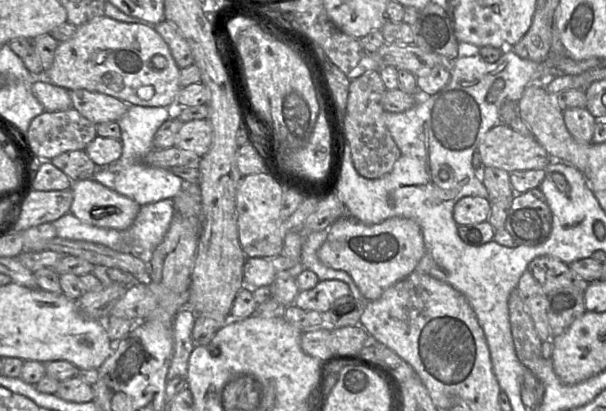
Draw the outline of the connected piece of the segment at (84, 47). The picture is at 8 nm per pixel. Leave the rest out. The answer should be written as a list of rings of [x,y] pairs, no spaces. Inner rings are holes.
[[[102,16],[99,18],[95,18],[94,20],[87,22],[83,25],[78,26],[76,33],[68,40],[64,42],[60,42],[54,55],[54,61],[52,66],[43,70],[39,74],[35,75],[35,81],[44,81],[56,86],[63,87],[67,90],[76,90],[76,89],[86,89],[91,92],[100,92],[106,95],[113,96],[118,98],[128,105],[138,105],[145,107],[166,107],[166,106],[174,106],[176,110],[176,98],[178,93],[181,90],[181,86],[179,83],[180,78],[180,67],[175,62],[169,46],[165,42],[165,40],[161,37],[161,35],[155,30],[154,26],[146,26],[143,24],[137,23],[125,23],[121,21],[117,21],[115,19],[109,18],[107,16]]]

